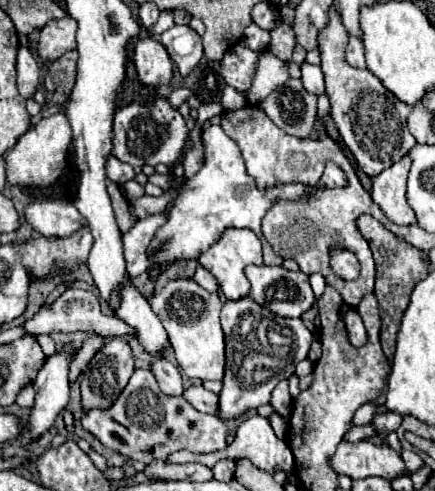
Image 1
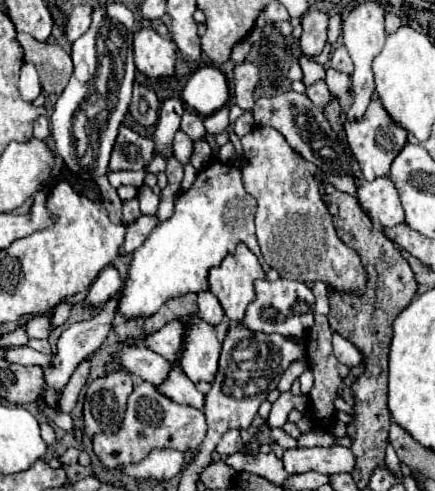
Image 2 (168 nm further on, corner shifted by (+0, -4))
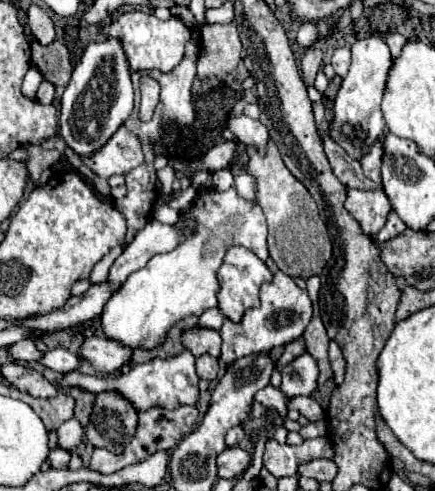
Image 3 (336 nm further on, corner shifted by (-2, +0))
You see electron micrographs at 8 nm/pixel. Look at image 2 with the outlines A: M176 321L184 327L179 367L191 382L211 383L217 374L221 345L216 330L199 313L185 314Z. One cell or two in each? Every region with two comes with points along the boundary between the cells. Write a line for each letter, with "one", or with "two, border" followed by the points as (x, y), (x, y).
A: one

